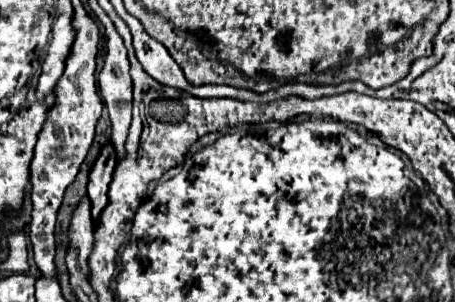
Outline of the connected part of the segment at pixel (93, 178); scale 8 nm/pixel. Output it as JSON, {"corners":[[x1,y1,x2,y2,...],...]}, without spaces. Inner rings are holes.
{"corners":[[107,144,95,162,89,176,89,184,87,184,87,198,91,202,91,216,93,216,95,226,99,226,99,216,103,208,107,206,107,200,109,200,107,190,109,190,115,166,117,166,115,154,111,154,111,146]]}

